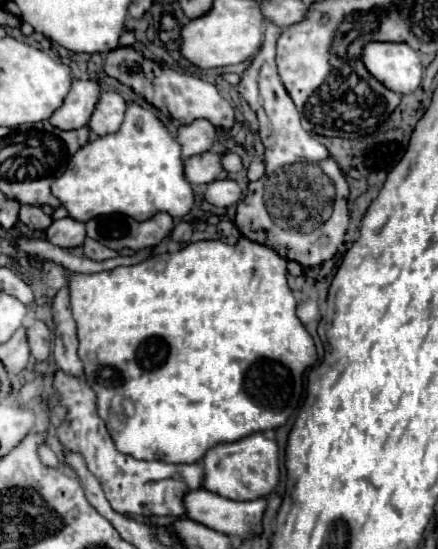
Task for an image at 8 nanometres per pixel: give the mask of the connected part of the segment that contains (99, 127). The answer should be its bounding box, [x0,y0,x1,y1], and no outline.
[89,92,125,136]

